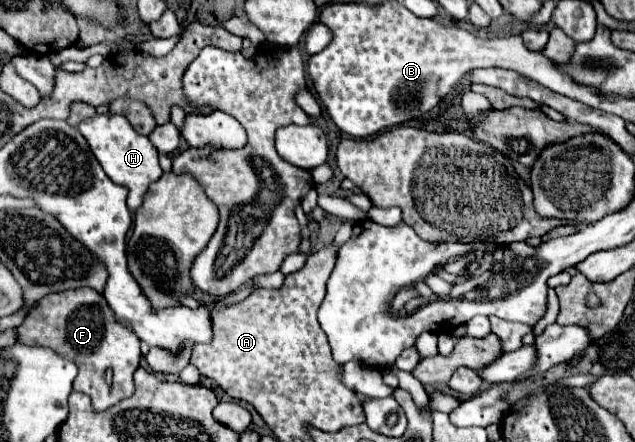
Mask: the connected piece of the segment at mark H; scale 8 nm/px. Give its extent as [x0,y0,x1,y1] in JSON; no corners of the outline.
[78,113,162,211]

